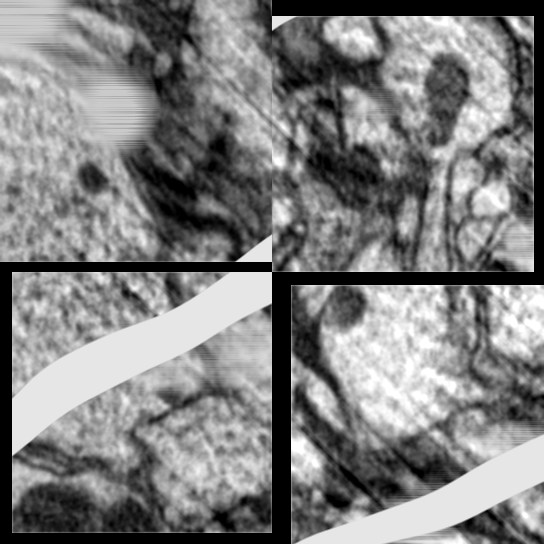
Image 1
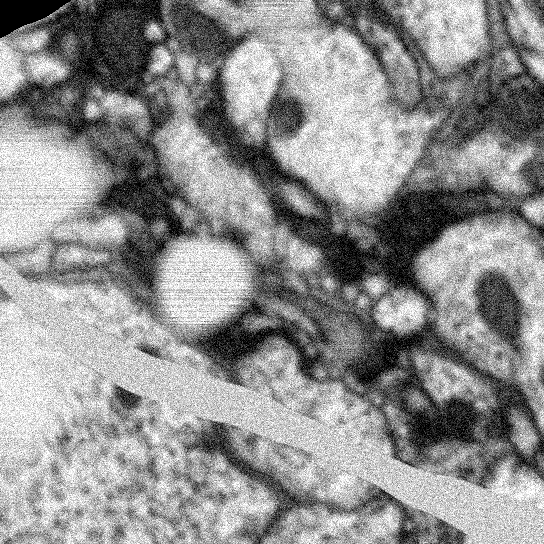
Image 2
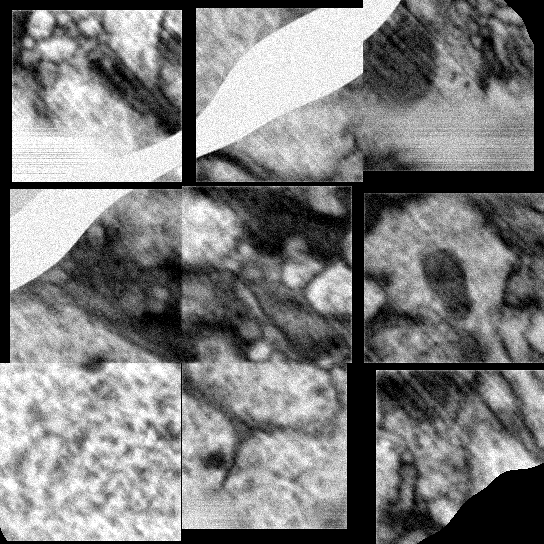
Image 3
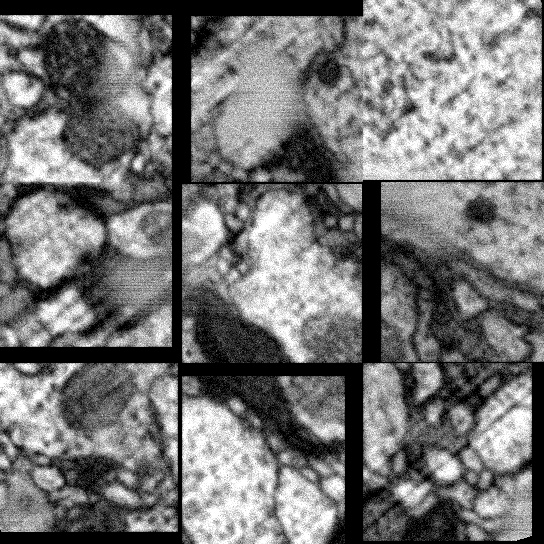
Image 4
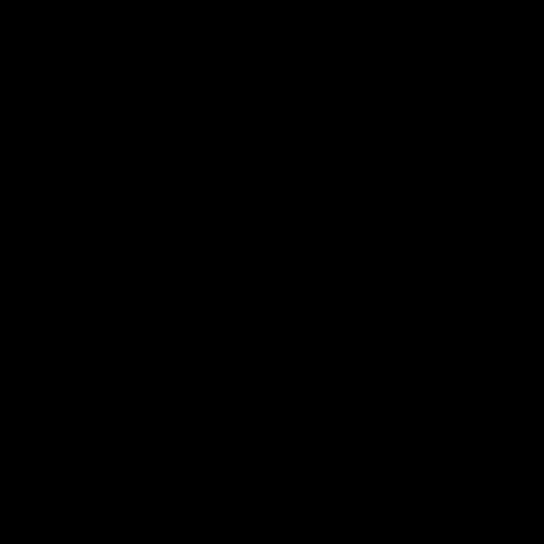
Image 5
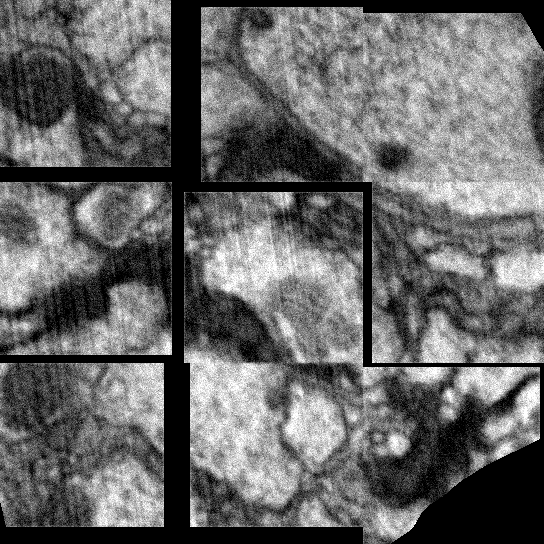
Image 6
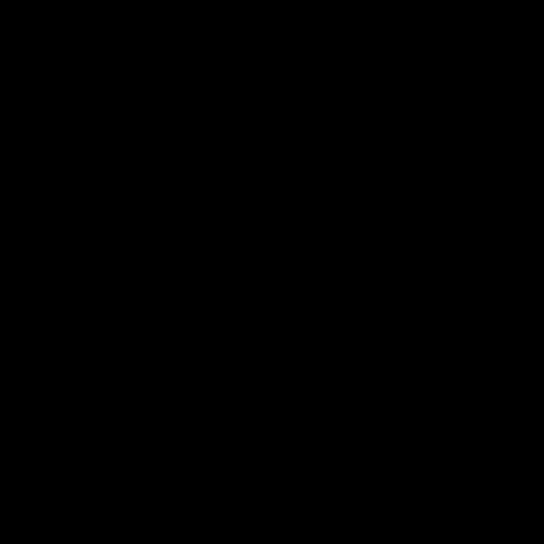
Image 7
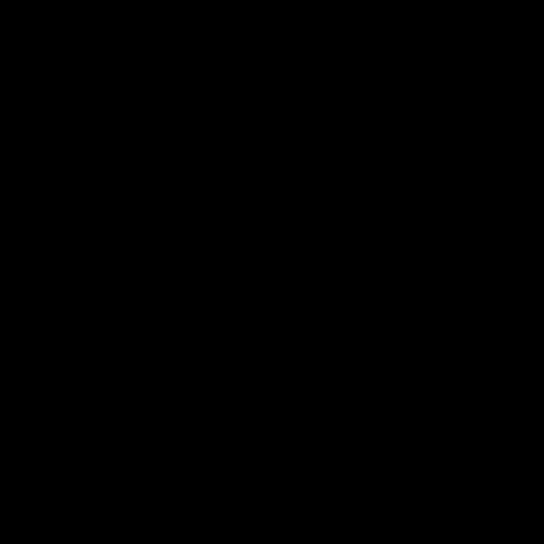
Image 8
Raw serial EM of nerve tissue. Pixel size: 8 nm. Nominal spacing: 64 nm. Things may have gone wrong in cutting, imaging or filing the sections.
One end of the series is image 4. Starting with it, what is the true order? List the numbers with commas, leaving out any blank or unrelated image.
4, 6, 3, 1, 2

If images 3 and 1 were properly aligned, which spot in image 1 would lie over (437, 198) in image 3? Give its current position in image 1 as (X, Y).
(489, 26)

